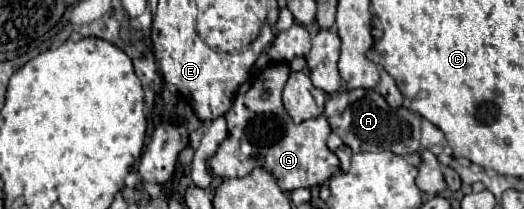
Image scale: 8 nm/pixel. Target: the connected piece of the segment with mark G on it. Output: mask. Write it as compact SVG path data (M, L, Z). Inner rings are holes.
M271 63L261 75L251 83L251 89L241 95L243 111L227 119L229 135L219 145L217 153L209 159L209 167L219 177L245 177L255 167L267 169L283 191L293 191L299 187L313 187L325 183L333 173L339 171L339 159L327 149L327 137L331 133L325 117L309 119L299 125L291 121L281 103L283 85L289 79L289 67L285 63ZM253 153L261 153L259 161L251 161Z

